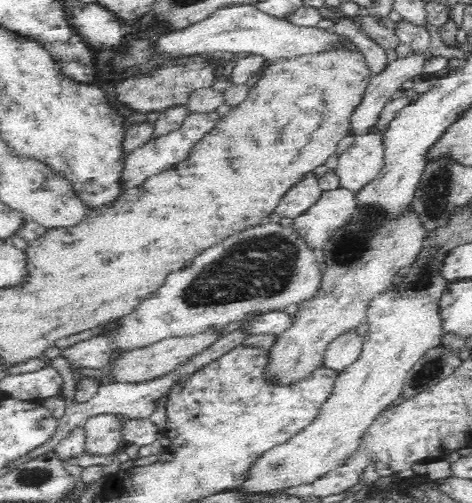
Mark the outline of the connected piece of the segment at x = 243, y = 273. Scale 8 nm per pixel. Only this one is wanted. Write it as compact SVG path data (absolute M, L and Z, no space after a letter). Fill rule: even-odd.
M280 221L260 222L242 231L230 233L220 243L206 247L192 263L184 269L172 271L165 276L160 287L153 291L131 314L122 318L122 325L112 338L93 336L60 350L60 357L68 361L72 369L101 369L109 352L116 348L128 350L174 336L187 336L198 333L210 326L226 326L228 323L260 313L261 311L284 310L289 304L309 300L320 287L322 274L318 268L319 251L294 225L282 225Z

